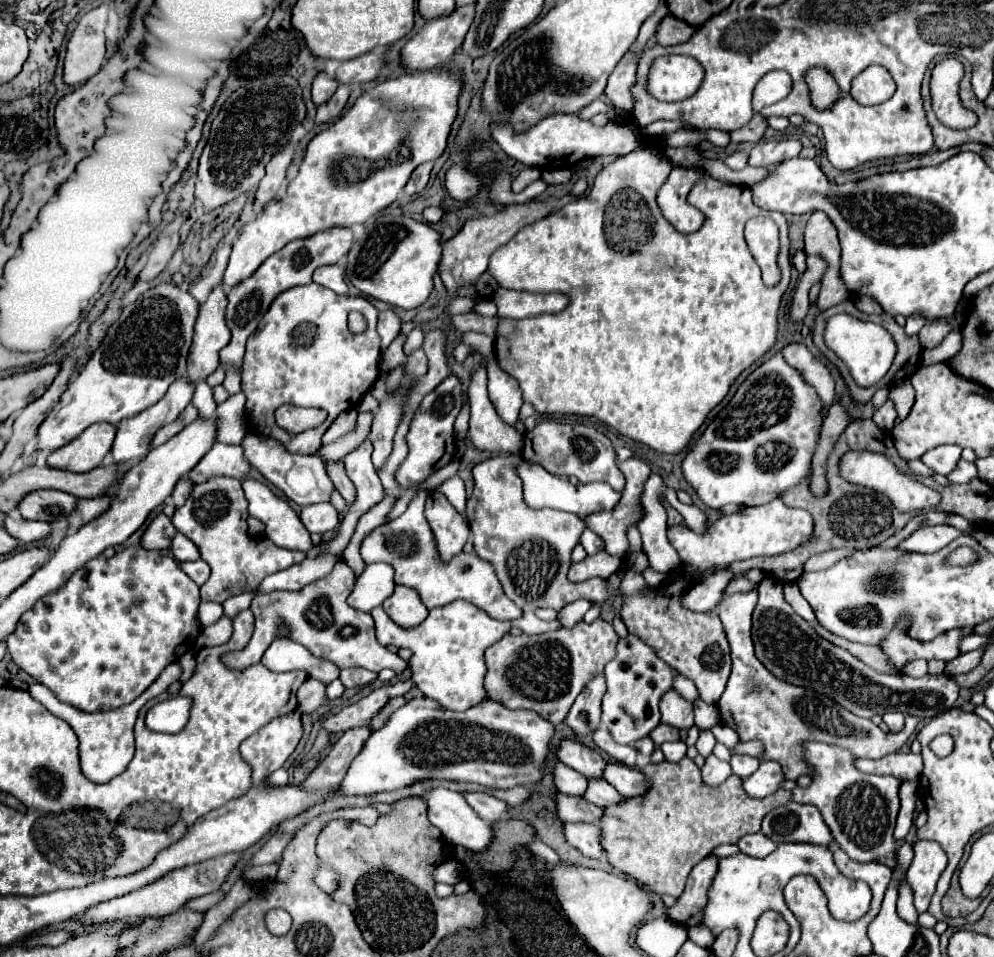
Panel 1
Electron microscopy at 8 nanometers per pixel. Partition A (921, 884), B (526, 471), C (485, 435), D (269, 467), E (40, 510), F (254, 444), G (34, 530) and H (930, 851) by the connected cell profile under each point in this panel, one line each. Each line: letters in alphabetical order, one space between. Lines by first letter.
A H
B
C
D F
E
G

